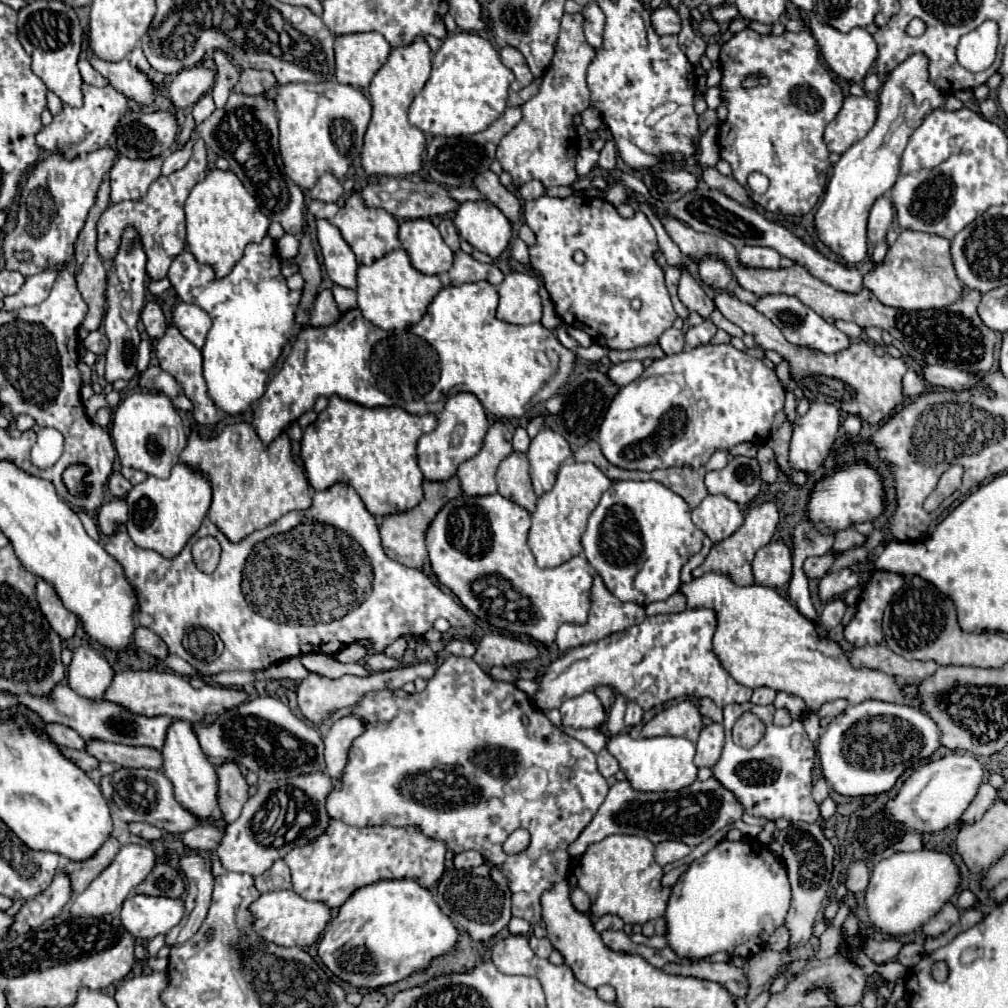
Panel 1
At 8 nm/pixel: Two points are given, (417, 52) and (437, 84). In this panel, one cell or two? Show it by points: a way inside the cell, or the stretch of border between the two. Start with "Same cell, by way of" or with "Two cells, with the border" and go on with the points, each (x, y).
Two cells, with the border (428, 136), (421, 129), (410, 123), (408, 115), (414, 97), (422, 91), (426, 81), (430, 78), (433, 54)

